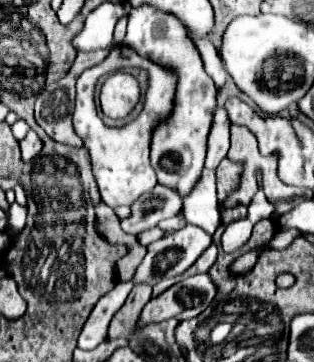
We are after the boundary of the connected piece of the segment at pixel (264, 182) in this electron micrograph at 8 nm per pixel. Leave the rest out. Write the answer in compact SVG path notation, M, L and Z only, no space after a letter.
M231 125L231 147L229 147L227 157L229 157L231 161L237 161L237 163L243 165L243 173L241 173L243 183L237 187L237 191L233 191L233 195L231 195L229 201L227 201L227 207L233 207L235 203L249 205L251 199L253 199L253 195L257 193L257 189L259 189L259 185L261 185L263 191L265 191L265 195L267 195L267 201L275 207L275 211L277 211L277 205L283 205L281 209L291 211L291 207L293 207L293 197L291 197L291 193L289 193L291 187L285 185L283 181L279 181L277 175L277 154L274 153L269 156L261 155L259 149L257 149L257 139L253 137L253 133L249 133L249 129L239 127L239 125Z

